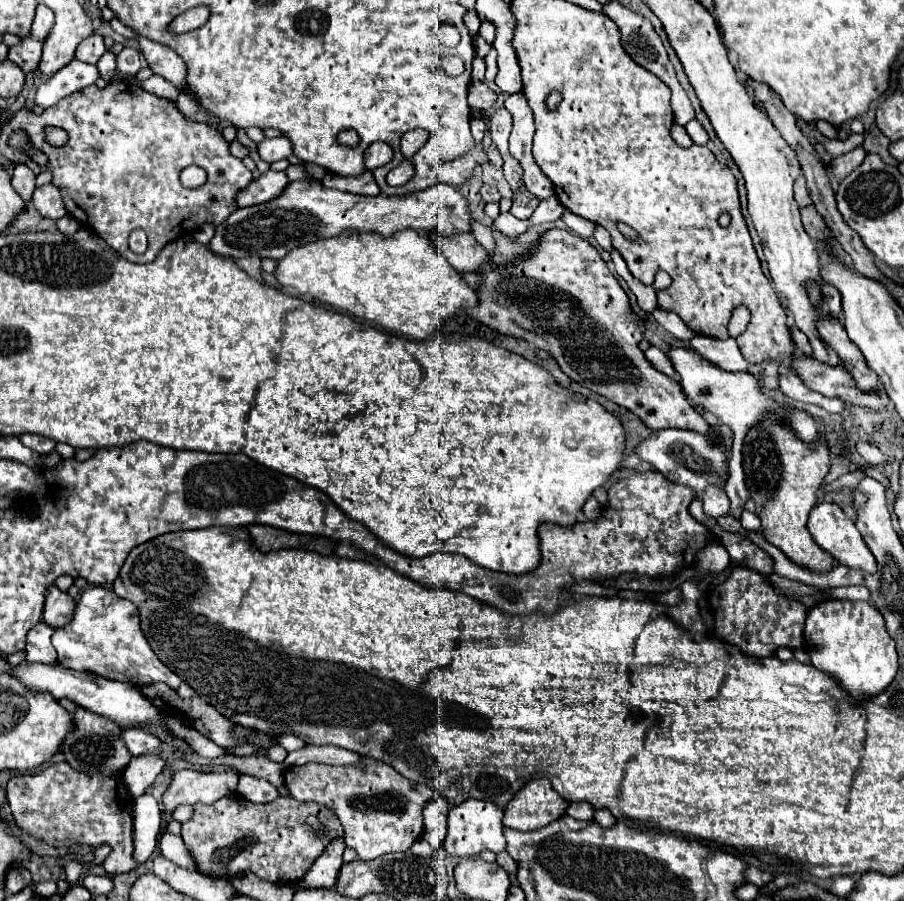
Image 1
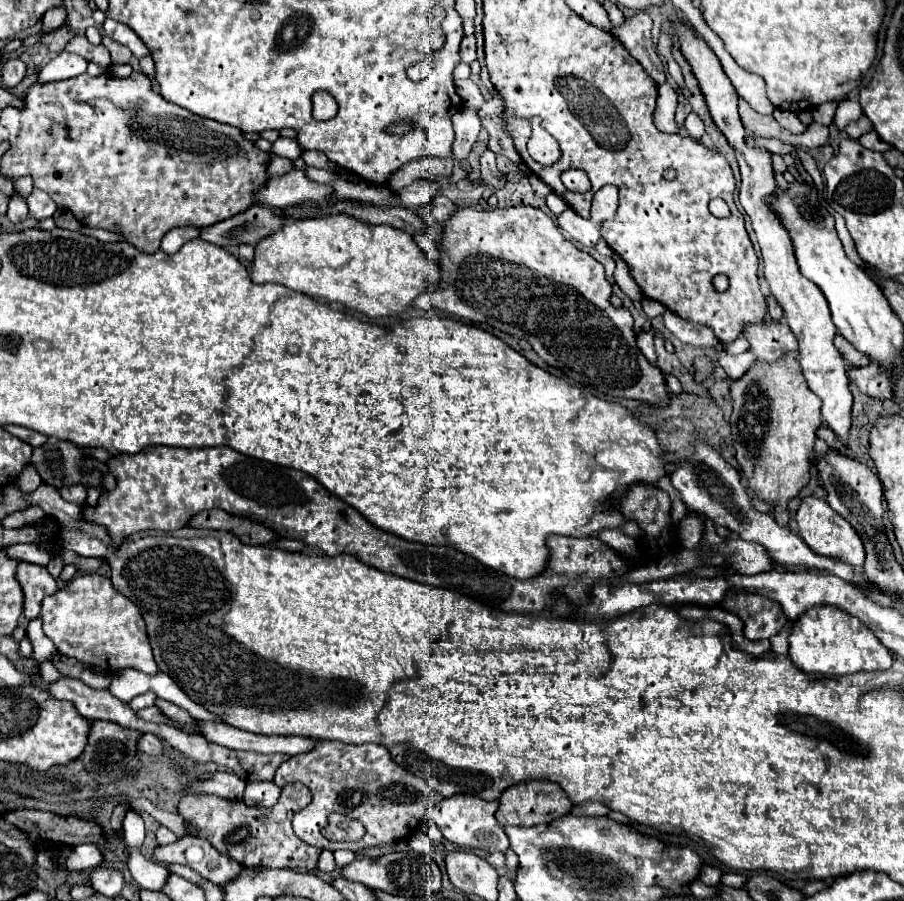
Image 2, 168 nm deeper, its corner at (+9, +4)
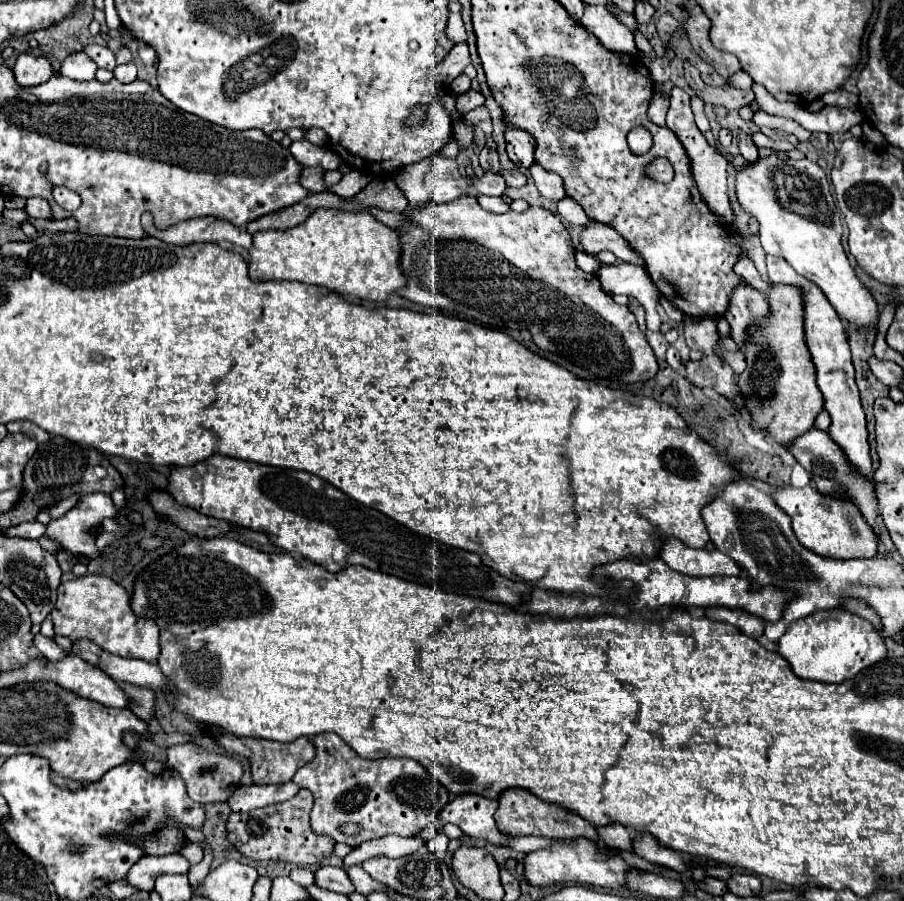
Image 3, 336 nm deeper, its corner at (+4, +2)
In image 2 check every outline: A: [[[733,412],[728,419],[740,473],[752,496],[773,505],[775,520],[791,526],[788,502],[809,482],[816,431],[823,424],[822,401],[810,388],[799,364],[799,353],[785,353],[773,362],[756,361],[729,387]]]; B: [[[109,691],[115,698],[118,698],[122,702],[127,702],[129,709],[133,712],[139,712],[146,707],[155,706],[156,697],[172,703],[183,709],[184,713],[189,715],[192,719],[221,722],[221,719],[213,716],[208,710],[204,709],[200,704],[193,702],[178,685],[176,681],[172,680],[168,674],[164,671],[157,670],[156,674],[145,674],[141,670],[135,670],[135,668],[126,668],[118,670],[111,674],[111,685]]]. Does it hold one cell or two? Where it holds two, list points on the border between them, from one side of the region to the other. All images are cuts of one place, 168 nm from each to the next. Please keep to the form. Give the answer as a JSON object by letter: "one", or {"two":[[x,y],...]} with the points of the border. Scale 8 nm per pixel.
{"A":"one","B":{"two":[[157,696],[153,692],[139,693],[127,703]]}}

